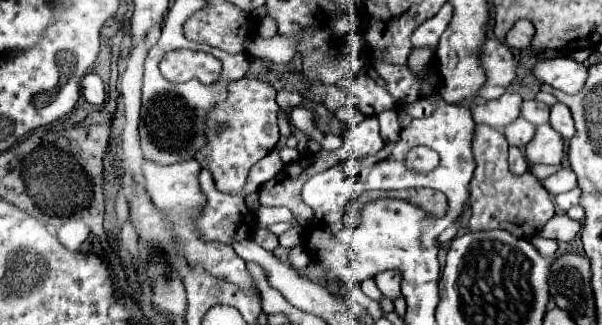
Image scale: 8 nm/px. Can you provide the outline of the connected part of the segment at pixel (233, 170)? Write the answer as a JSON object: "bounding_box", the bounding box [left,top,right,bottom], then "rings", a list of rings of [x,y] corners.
{"bounding_box":[196,80,278,194],"rings":[[[236,80],[228,84],[228,100],[216,108],[224,114],[210,114],[206,136],[208,144],[196,154],[202,168],[208,168],[214,176],[216,188],[226,194],[240,194],[250,168],[264,158],[278,142],[278,104],[276,92],[262,80]]]}

